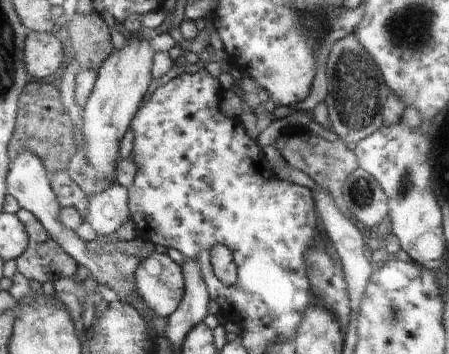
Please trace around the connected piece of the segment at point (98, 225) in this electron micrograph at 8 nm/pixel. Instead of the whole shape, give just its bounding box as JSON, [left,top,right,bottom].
[85,183,134,236]

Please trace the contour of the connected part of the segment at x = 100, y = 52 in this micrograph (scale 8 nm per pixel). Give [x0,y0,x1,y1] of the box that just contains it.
[66,15,116,72]

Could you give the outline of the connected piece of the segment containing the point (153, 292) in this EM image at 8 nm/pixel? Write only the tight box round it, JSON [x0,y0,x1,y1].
[136,251,186,317]

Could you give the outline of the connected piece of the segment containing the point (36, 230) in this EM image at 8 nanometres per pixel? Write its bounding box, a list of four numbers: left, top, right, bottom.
[18,209,81,282]

